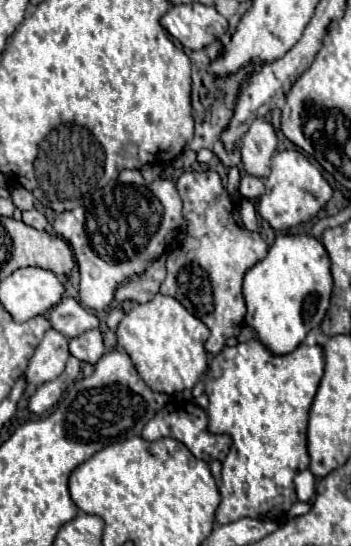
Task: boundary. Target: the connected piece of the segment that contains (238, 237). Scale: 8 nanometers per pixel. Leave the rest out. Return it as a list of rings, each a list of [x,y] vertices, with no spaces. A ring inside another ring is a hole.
[[[184,172],[176,182],[184,202],[184,224],[188,236],[166,260],[166,280],[160,294],[176,298],[190,314],[210,328],[206,350],[218,354],[226,340],[238,336],[244,326],[246,304],[240,282],[244,274],[268,252],[268,244],[258,232],[246,230],[238,222],[238,210],[216,172]]]

